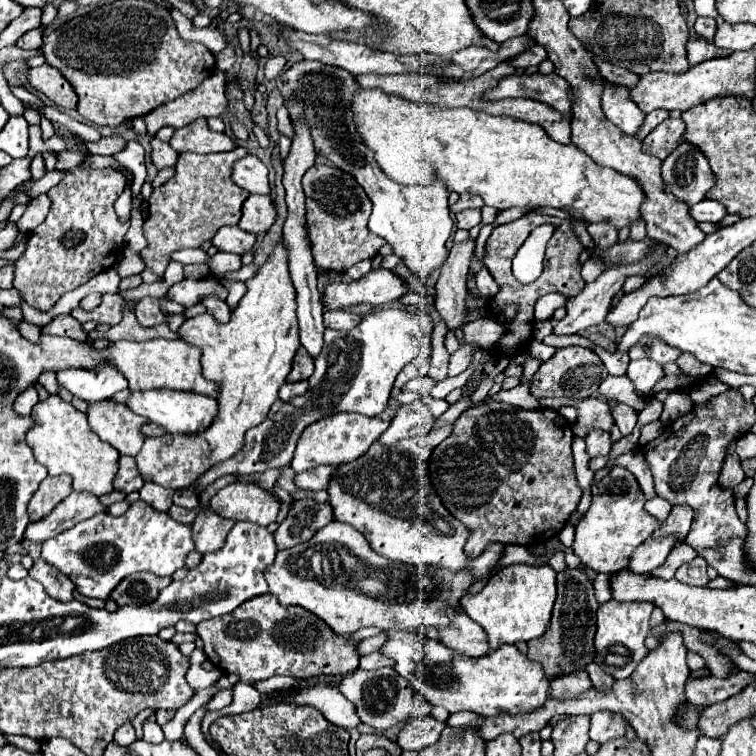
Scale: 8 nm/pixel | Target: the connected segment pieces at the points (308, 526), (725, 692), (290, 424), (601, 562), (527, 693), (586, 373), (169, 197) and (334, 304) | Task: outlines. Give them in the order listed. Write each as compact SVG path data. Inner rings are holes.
M295 500L287 518L279 524L275 532L275 544L279 548L293 548L307 542L319 528L333 520L329 504L319 504L315 500Z
M739 672L731 678L713 678L713 676L689 676L685 682L685 698L693 706L711 706L717 702L725 702L733 694L737 694L745 684L751 684L755 674Z
M389 308L365 316L361 322L361 330L339 332L327 328L325 346L321 352L323 360L319 362L327 364L327 360L345 356L345 376L311 376L309 378L311 392L297 396L295 400L289 402L275 402L267 418L261 424L247 430L243 448L231 460L211 466L197 482L189 486L189 490L199 494L221 476L265 472L269 468L281 468L283 464L289 464L293 458L299 432L303 432L307 424L313 424L315 420L321 420L325 416L333 416L337 412L359 412L365 416L379 416L387 408L397 374L409 362L413 362L423 350L425 356L431 356L431 332L433 332L431 316L413 314L409 310L389 310ZM331 342L337 346L331 348L329 346Z
M613 466L603 480L593 484L593 504L575 526L575 542L571 548L587 568L593 568L595 572L607 572L599 573L593 583L595 596L600 604L612 598L609 572L621 572L623 568L627 568L631 552L661 526L661 522L647 514L643 506L645 496L639 488L639 482L623 466Z
M387 630L387 642L379 648L381 654L389 656L395 660L397 674L401 674L405 680L409 680L411 688L419 694L423 694L433 706L443 706L451 714L461 712L461 710L471 710L483 716L495 716L495 714L527 714L535 712L545 706L547 700L547 680L543 676L543 670L539 664L531 664L527 656L523 656L515 646L503 644L497 650L481 656L481 658L471 658L457 654L443 646L437 640L431 638L419 638L413 632L403 632L403 630Z
M569 346L569 348L559 348L549 360L545 360L539 370L533 376L533 384L531 384L531 394L535 398L549 398L549 396L557 396L557 398L573 398L573 400L585 400L585 398L593 398L597 396L599 384L609 376L609 372L605 370L601 358L589 350L589 348L581 348L581 346Z
M245 148L217 154L179 154L177 174L163 186L155 188L149 198L149 218L143 224L147 248L139 252L145 268L163 278L173 252L199 248L205 240L211 240L221 226L239 222L241 204L249 194L231 180L231 164L243 154L247 154Z
M377 268L355 282L333 282L323 294L323 306L327 310L341 310L351 304L373 304L383 306L399 300L409 292L407 282L393 270Z

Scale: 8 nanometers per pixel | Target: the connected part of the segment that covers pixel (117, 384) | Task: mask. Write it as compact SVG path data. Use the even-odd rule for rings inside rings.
M103 362L97 368L59 370L57 382L63 384L73 396L83 398L85 402L105 400L129 388L127 378L111 362Z

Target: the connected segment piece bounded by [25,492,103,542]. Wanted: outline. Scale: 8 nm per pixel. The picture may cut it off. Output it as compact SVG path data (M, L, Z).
M71 492L67 500L63 500L59 508L55 508L49 516L31 522L25 530L25 538L31 542L45 542L47 538L57 536L63 530L73 528L77 522L87 520L99 512L103 512L103 506L97 496Z

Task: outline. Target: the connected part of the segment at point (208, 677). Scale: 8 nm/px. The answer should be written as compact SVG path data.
M195 648L195 652L191 654L191 666L189 666L189 672L187 672L187 682L189 682L189 686L193 688L193 692L197 694L199 690L205 690L205 688L209 688L211 684L215 684L219 678L221 678L221 670L217 670L217 668L213 668L213 670L203 670L201 668L201 664L203 664L203 660L205 660L207 656L205 656L205 652L203 650L199 650L199 648Z

